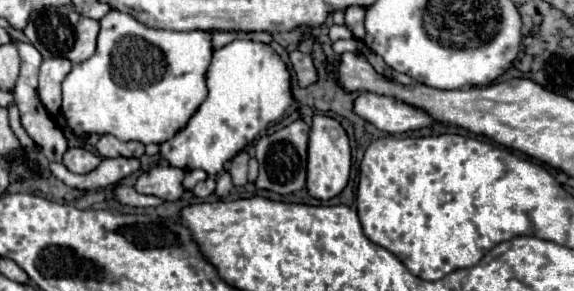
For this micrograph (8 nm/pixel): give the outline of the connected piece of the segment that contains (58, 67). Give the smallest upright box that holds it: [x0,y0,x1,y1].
[38,58,72,116]

